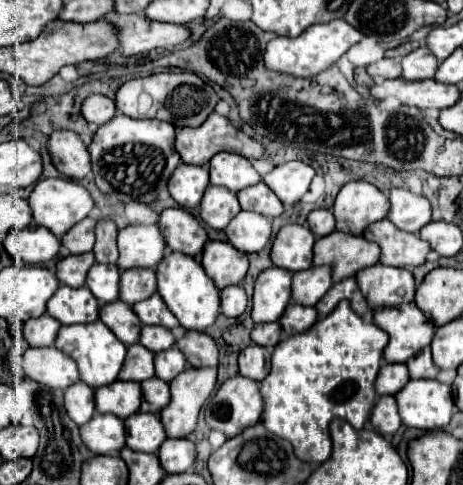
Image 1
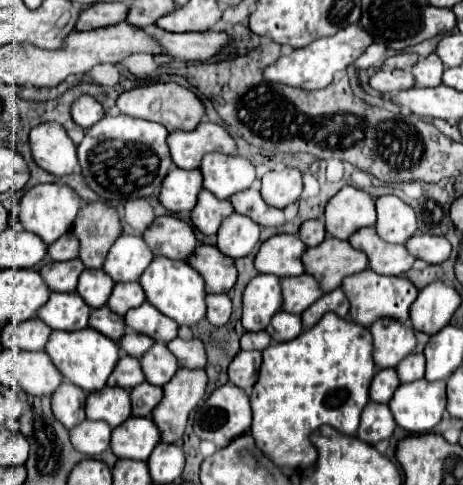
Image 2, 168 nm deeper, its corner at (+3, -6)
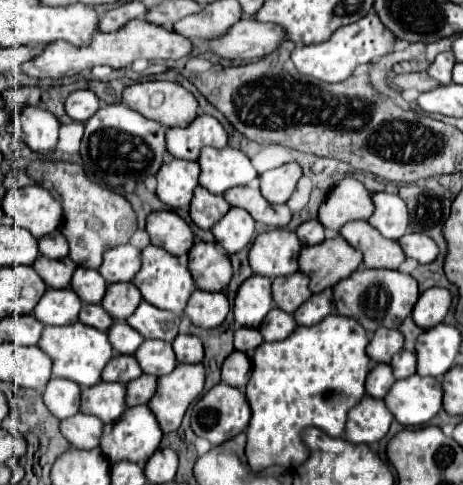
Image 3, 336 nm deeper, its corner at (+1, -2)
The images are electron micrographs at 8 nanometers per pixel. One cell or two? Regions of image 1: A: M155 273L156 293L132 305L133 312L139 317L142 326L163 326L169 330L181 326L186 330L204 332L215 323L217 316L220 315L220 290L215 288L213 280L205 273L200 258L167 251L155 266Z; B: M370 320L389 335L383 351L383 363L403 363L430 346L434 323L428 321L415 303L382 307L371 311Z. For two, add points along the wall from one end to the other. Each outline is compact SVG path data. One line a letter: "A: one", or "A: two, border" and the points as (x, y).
A: two, border (156, 291), (167, 308), (180, 325)
B: one

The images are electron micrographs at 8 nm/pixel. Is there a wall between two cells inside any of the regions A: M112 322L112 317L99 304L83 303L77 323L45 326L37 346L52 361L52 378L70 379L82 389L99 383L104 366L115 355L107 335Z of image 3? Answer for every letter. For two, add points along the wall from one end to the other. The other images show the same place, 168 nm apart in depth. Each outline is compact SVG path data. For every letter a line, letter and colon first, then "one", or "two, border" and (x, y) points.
A: two, border (78, 321), (80, 320), (85, 324), (106, 332)

